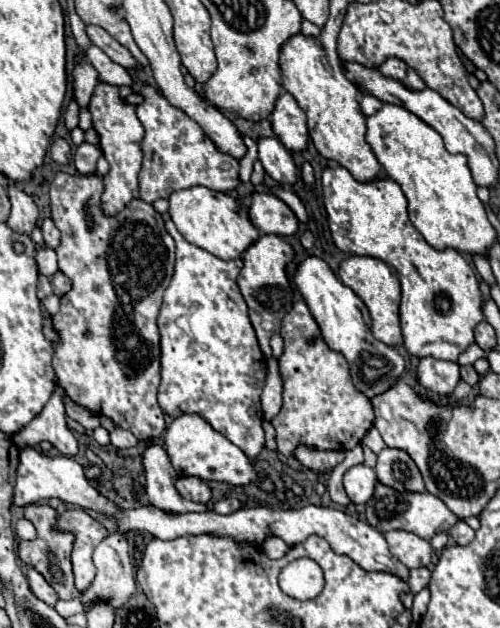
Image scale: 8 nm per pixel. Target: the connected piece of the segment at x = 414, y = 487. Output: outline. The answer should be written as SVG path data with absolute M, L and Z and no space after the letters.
M385 447L377 457L379 459L377 459L375 471L383 485L389 485L391 489L397 489L401 493L405 491L423 493L425 491L421 473L405 451Z

